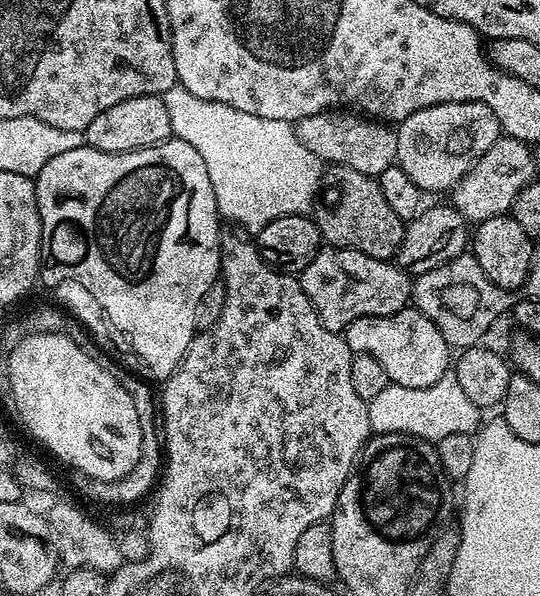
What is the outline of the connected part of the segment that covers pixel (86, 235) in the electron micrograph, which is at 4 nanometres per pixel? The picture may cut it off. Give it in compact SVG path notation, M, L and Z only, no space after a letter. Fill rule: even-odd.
M169 139L154 147L146 147L129 153L107 153L91 149L89 145L74 147L74 151L62 151L62 155L54 155L46 167L36 174L36 198L38 199L38 215L42 223L42 243L40 244L40 260L42 262L43 280L53 281L60 285L63 281L77 281L94 300L100 304L102 312L108 316L108 321L120 333L128 336L134 352L140 356L140 361L159 379L171 377L186 351L192 338L196 336L196 312L198 303L210 287L217 284L220 277L220 235L222 218L216 210L214 187L210 187L210 174L206 172L206 163L202 163L202 155L190 147L190 143Z

